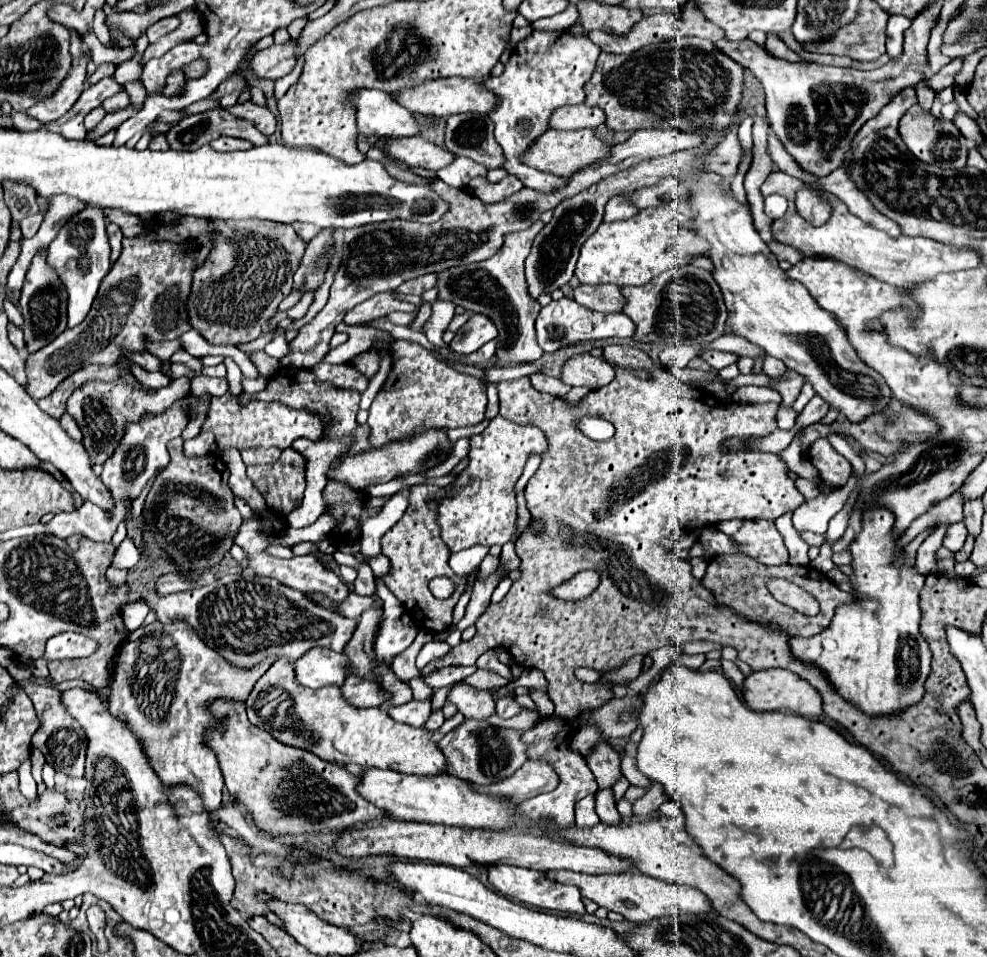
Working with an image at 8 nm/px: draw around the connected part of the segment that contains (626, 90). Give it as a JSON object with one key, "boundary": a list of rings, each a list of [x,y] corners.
{"boundary":[[[677,39],[661,45],[649,45],[635,55],[599,55],[597,67],[591,79],[585,83],[585,103],[601,107],[607,115],[607,127],[613,131],[637,131],[637,129],[681,129],[687,133],[699,133],[707,137],[705,149],[711,149],[725,137],[725,129],[735,117],[743,91],[743,69],[717,51],[707,39]]]}

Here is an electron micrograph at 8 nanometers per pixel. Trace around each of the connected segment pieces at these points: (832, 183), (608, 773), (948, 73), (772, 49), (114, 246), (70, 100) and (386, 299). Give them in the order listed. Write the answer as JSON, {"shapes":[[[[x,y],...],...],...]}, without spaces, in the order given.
{"shapes":[[[[839,167],[835,169],[829,177],[823,177],[821,179],[821,185],[825,187],[825,191],[833,193],[835,197],[839,197],[853,215],[857,215],[861,221],[865,221],[867,225],[875,227],[875,229],[881,229],[889,235],[901,235],[901,229],[895,221],[891,221],[889,217],[881,215],[871,203],[869,199],[865,199],[865,195],[859,191],[859,187],[853,183],[851,175]]],[[[605,741],[599,743],[597,747],[593,747],[593,753],[589,755],[589,769],[595,775],[595,781],[599,783],[599,787],[613,787],[613,783],[619,779],[621,769],[621,755],[617,751],[613,751]]],[[[961,57],[953,59],[947,67],[941,69],[941,73],[937,73],[937,75],[933,75],[929,79],[929,86],[933,91],[937,92],[951,86],[951,83],[955,84],[955,75],[961,71],[961,67],[963,67],[963,59]]],[[[773,33],[767,35],[767,45],[765,49],[769,51],[769,55],[777,57],[777,59],[785,59],[785,61],[793,61],[793,63],[805,63],[803,57],[799,57],[795,51],[791,51],[783,41],[779,41]]],[[[115,223],[107,225],[107,235],[109,235],[109,245],[111,245],[111,265],[117,261],[119,253],[121,253],[121,241],[123,241],[123,233]]],[[[87,53],[85,57],[77,59],[75,65],[71,67],[71,71],[67,73],[67,77],[61,81],[61,87],[47,99],[35,103],[33,107],[29,107],[25,111],[25,115],[41,121],[41,123],[49,123],[53,119],[59,119],[61,115],[65,115],[75,101],[79,99],[79,95],[83,93],[83,83],[85,83],[85,75],[87,75],[87,61],[91,59],[91,55]]],[[[379,293],[369,297],[367,301],[355,305],[351,311],[345,315],[347,325],[359,325],[359,323],[369,323],[381,315],[389,315],[391,311],[413,311],[415,305],[407,303],[403,299],[393,299],[391,293]]]]}

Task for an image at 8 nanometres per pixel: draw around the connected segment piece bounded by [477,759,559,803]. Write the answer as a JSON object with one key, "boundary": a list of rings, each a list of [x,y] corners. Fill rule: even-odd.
{"boundary":[[[539,759],[539,761],[527,761],[509,779],[501,781],[501,783],[477,787],[477,789],[481,793],[505,795],[507,799],[511,799],[515,803],[523,803],[525,799],[553,791],[557,787],[557,783],[559,783],[559,779],[557,779],[557,773],[553,771],[553,767],[549,767],[549,763]]]}

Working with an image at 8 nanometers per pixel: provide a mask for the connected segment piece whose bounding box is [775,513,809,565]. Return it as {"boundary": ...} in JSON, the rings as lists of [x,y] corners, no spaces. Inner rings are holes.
{"boundary":[[[787,513],[785,517],[779,517],[775,523],[777,523],[777,529],[781,531],[781,535],[785,539],[785,547],[789,551],[789,561],[793,565],[809,565],[809,557],[807,557],[809,545],[799,537],[797,529],[793,527],[791,513]]]}

